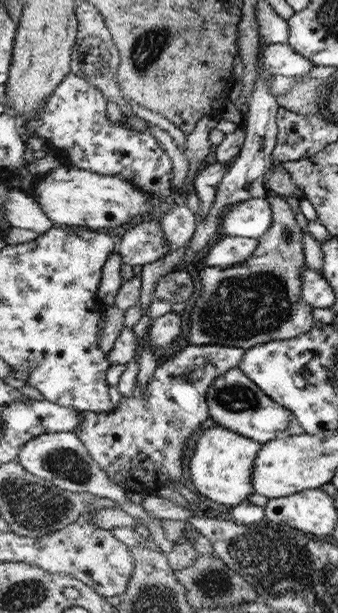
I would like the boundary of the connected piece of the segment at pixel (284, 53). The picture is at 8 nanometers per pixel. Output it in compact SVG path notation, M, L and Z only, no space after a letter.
M288 43L264 46L257 55L257 62L272 75L286 77L302 75L316 66L309 59L296 53Z

